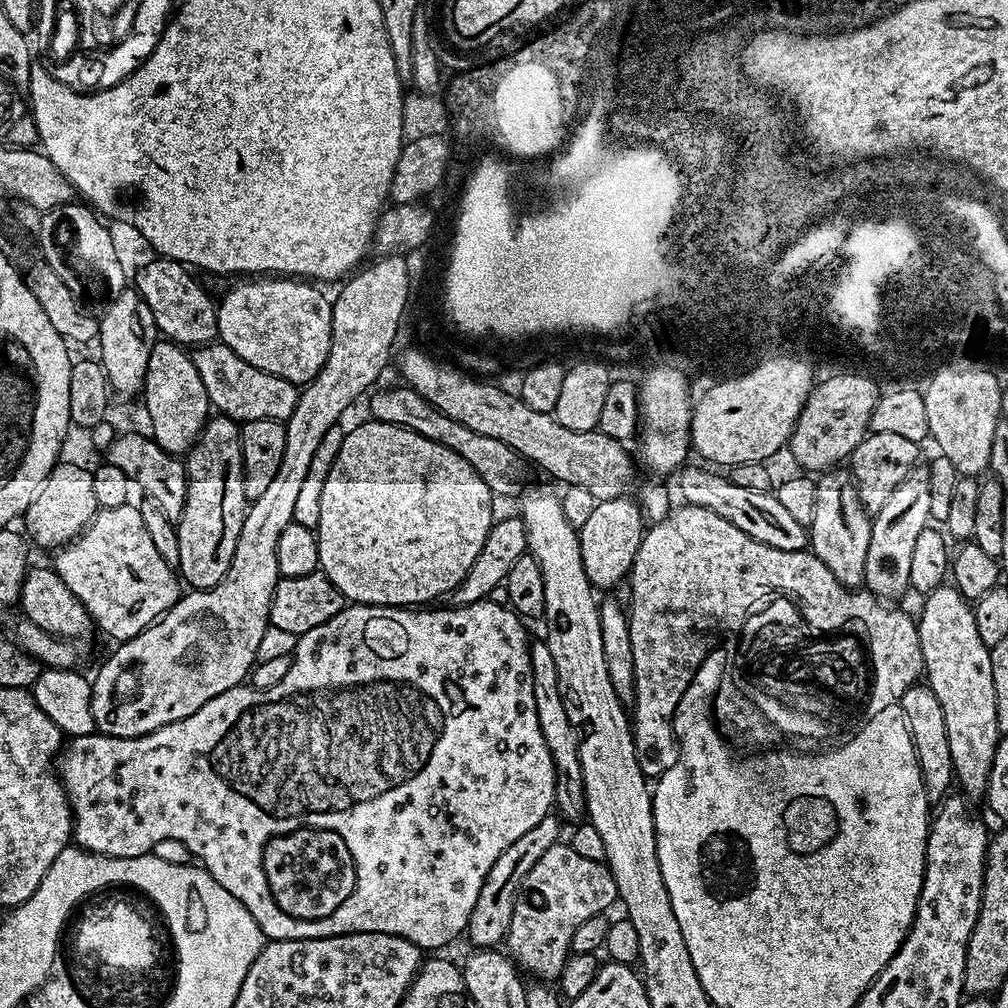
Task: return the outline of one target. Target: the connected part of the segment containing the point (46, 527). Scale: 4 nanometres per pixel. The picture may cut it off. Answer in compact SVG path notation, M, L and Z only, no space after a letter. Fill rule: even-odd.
M58 462L40 488L40 492L22 514L23 531L33 545L59 550L71 544L91 524L98 511L94 498L94 478L91 471L80 464Z

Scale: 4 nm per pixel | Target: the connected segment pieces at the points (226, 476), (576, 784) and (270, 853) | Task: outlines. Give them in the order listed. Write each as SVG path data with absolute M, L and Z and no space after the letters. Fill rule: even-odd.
M223 414L213 415L186 453L186 471L186 502L175 525L178 572L189 589L203 590L222 582L226 570L230 570L234 546L238 546L238 534L242 534L244 514L250 503L244 489L240 424Z
M547 642L533 643L528 649L532 681L534 682L534 704L538 710L538 726L542 730L542 738L546 738L546 746L550 750L550 758L554 762L554 808L565 820L580 822L586 816L586 794L582 782L582 762L578 758L578 742L576 731L570 726L570 718L566 718L566 706L562 706L562 694L558 690L558 669L554 666L554 657L550 654Z
M299 828L276 836L264 848L264 869L266 882L274 894L274 902L278 902L286 914L299 920L317 920L334 914L334 910L338 910L338 906L350 898L356 885L356 867L346 842L342 842L338 834L321 828Z

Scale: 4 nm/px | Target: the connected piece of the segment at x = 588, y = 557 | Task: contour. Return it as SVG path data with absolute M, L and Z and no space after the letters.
M628 498L601 500L597 503L593 514L578 531L582 566L593 589L612 590L626 580L645 531L646 520L637 503L632 501L631 504Z

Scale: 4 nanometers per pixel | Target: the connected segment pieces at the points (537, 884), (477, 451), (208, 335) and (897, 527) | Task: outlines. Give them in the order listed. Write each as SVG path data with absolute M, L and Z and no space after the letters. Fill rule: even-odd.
M557 842L550 846L542 858L534 863L533 869L526 874L523 884L516 895L513 906L513 917L506 937L506 952L514 961L517 969L529 972L540 982L559 981L562 968L570 955L571 938L578 926L588 918L594 918L600 913L607 913L607 908L617 903L616 883L607 863L590 862L590 858L582 858L574 854L574 850L567 843Z
M399 387L388 388L385 392L373 391L371 393L372 401L368 404L369 410L372 411L369 412L371 419L409 428L454 450L454 454L466 458L466 462L470 462L470 466L474 466L478 478L482 478L482 482L486 482L486 486L490 486L493 497L512 495L515 497L525 487L525 461L513 448L508 448L506 442L502 442L498 438L486 438L486 434L478 434L474 430L470 430L461 420L455 420L439 412L430 401L423 400L413 388Z
M153 257L134 274L133 287L154 314L157 333L181 346L203 346L218 336L217 305L185 265L164 257Z
M917 466L913 468L911 476L907 476L886 498L886 506L878 510L871 517L872 529L870 530L870 550L866 550L866 570L864 571L863 587L871 592L877 598L888 598L884 596L900 596L905 591L909 591L910 585L910 557L914 551L914 545L917 542L918 534L922 534L924 528L929 527L930 521L930 482L928 481L927 467Z

